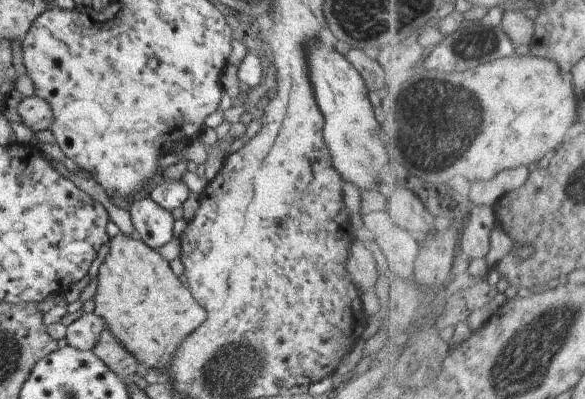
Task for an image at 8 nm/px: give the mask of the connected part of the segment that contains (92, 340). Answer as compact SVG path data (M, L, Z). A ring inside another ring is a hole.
M92 312L84 313L67 327L65 339L68 347L78 351L92 351L98 345L105 329L104 320L100 316Z

